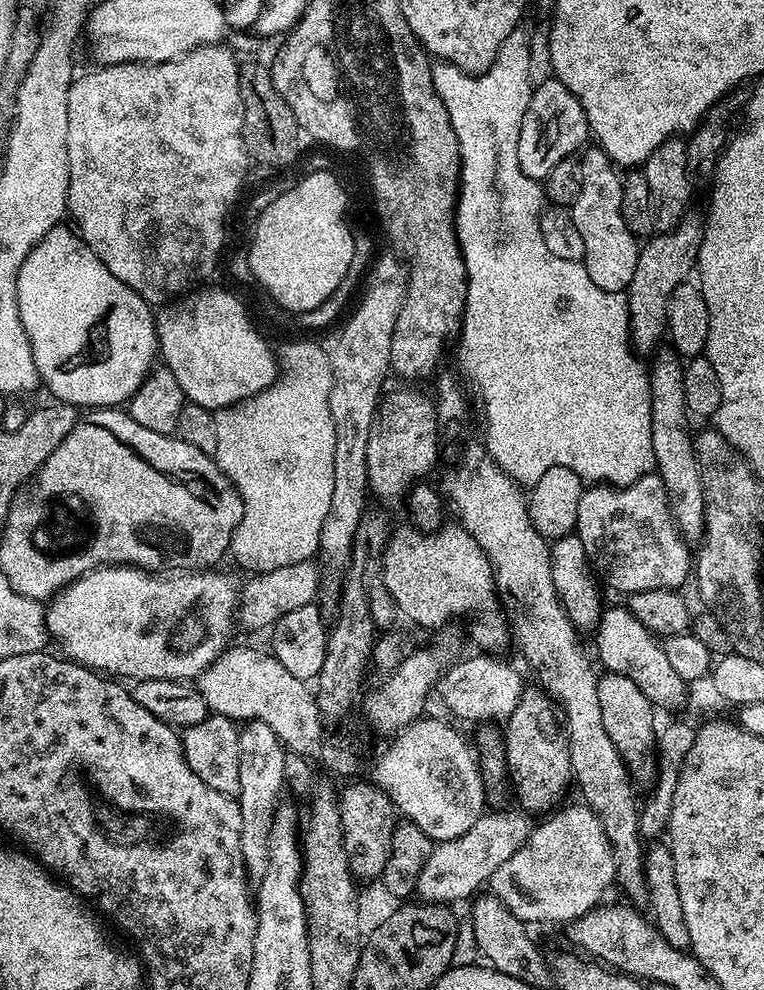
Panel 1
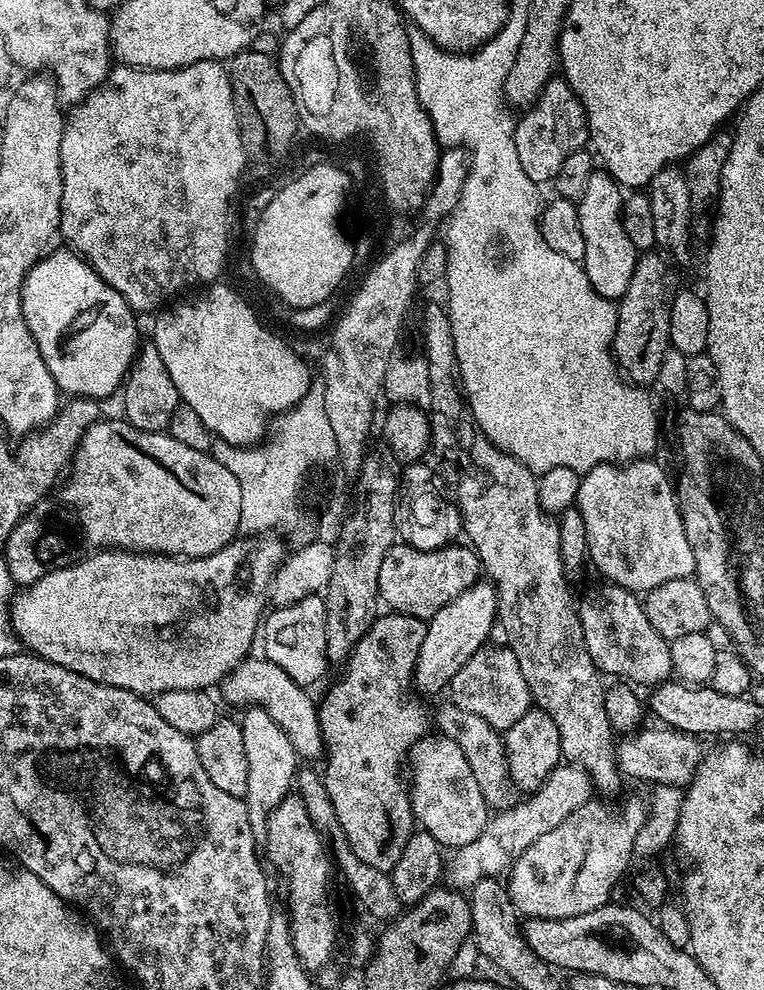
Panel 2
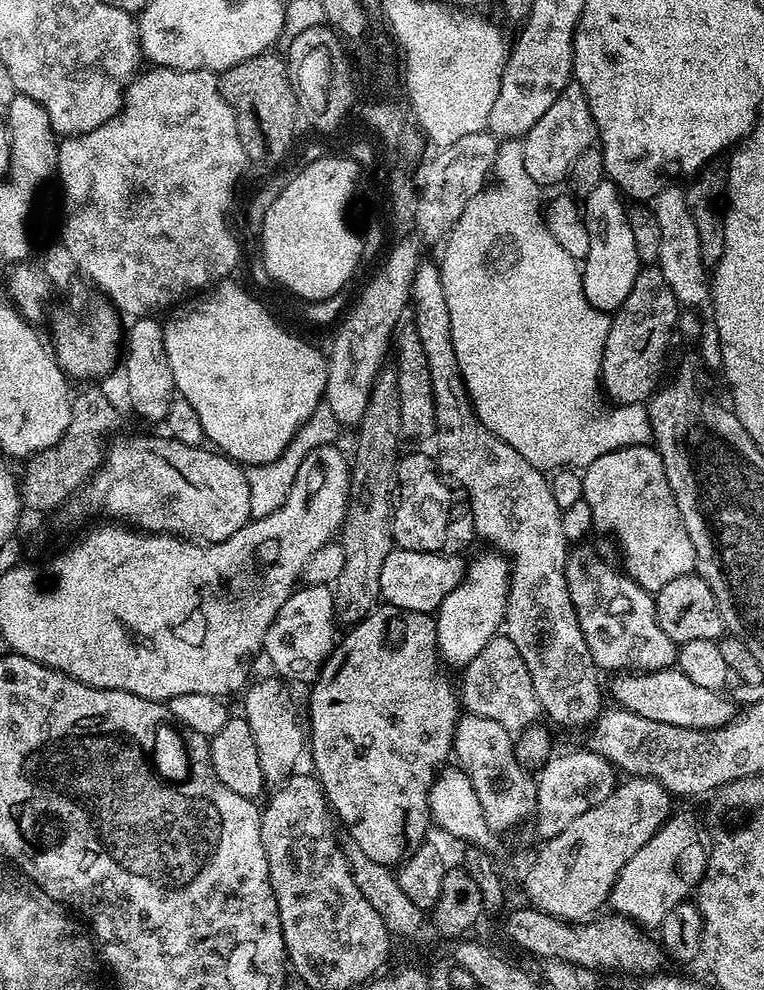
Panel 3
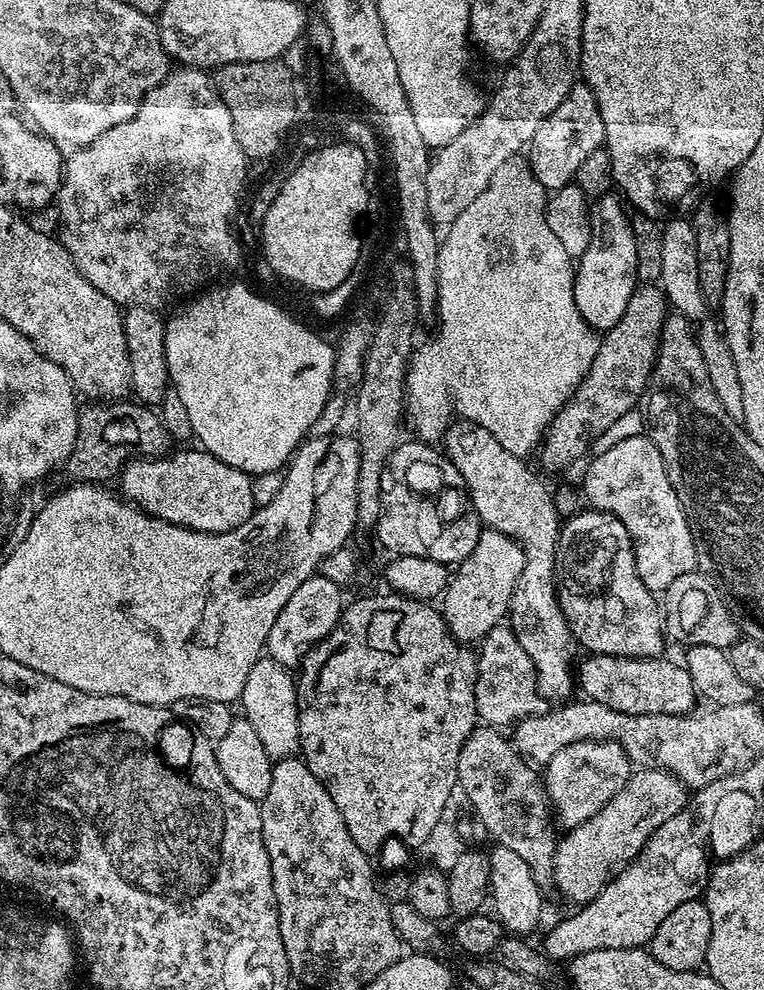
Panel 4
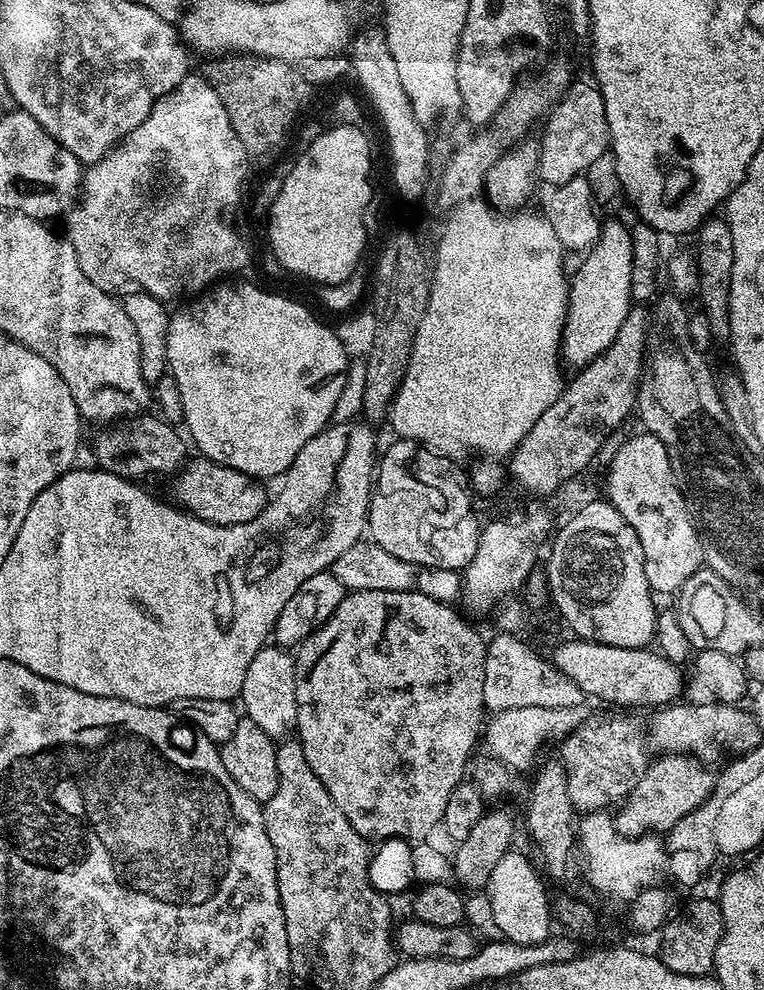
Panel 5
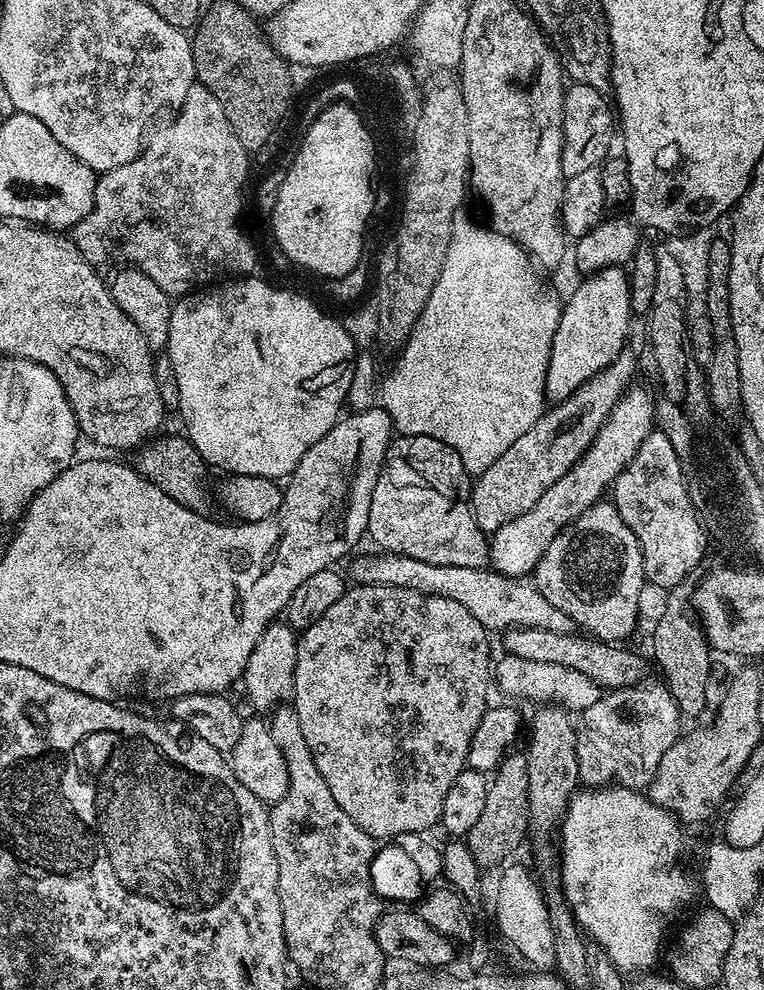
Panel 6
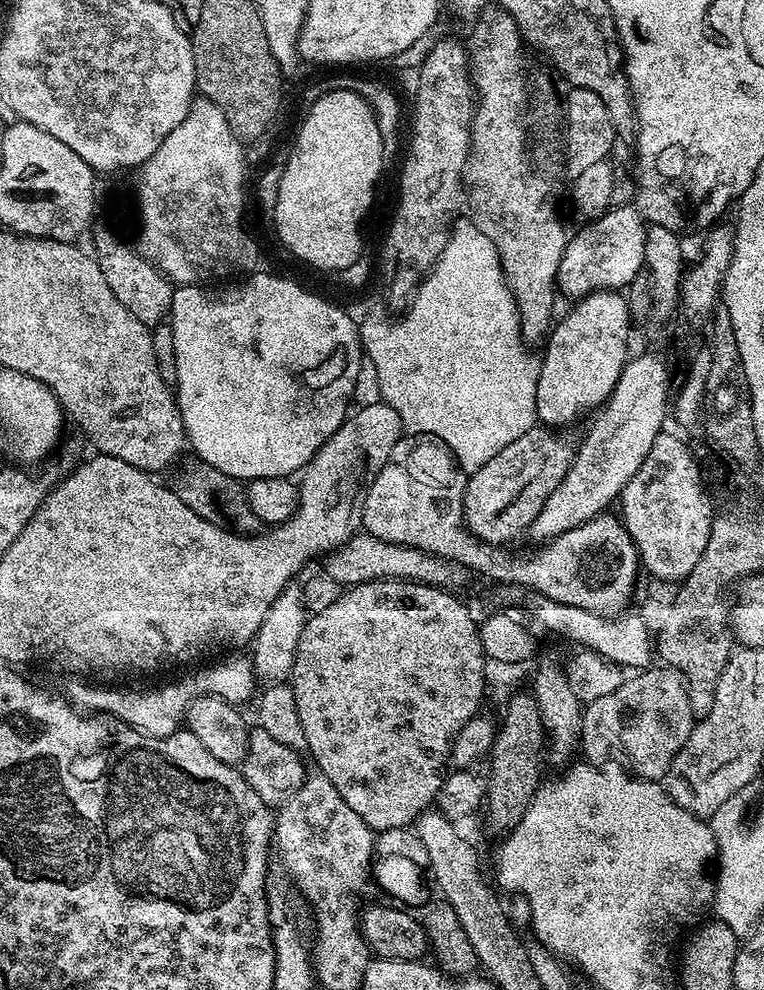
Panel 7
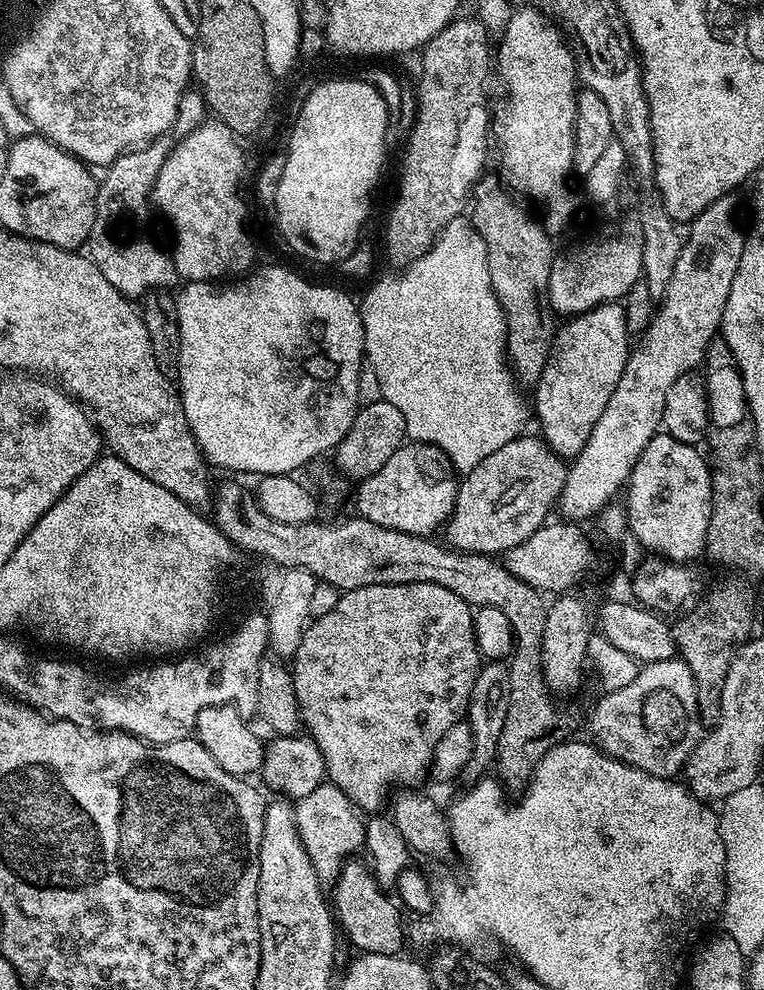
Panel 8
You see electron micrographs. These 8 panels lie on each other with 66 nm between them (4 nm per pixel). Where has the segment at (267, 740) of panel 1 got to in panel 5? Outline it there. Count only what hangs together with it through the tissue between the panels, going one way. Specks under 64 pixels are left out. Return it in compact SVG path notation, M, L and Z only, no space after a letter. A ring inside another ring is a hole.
M266 646L254 655L254 662L246 670L239 699L244 700L243 711L247 719L273 738L284 738L296 727L296 662L293 653L283 646Z

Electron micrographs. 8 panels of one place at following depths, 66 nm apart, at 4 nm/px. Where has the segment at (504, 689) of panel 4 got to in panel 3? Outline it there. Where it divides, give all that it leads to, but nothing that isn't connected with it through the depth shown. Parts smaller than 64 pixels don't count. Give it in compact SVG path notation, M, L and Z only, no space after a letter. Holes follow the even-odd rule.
M498 634L486 642L475 658L463 665L462 672L464 677L458 680L458 695L461 705L469 713L490 718L511 734L519 734L537 723L536 715L539 717L542 709L530 682L530 670L526 670L518 646L514 646L508 636Z

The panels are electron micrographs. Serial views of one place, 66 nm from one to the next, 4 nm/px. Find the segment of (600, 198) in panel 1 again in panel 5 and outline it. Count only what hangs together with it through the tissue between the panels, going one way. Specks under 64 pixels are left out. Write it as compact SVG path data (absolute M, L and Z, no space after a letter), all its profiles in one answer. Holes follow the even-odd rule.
M605 219L600 226L600 236L596 243L588 249L580 269L571 273L568 286L568 317L564 319L564 334L560 342L560 356L565 365L573 364L573 369L579 370L588 364L598 354L602 354L614 342L622 322L626 322L626 314L634 306L631 296L631 232L632 229L620 220Z

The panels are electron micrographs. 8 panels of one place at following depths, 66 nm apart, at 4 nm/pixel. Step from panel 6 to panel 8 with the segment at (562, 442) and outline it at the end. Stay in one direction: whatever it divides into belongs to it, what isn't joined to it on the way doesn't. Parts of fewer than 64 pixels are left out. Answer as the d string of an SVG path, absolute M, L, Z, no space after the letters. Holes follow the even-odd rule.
M528 435L506 442L502 450L494 450L474 470L463 473L456 489L456 505L446 525L447 543L455 551L499 557L543 528L548 511L557 507L569 465L539 435Z

